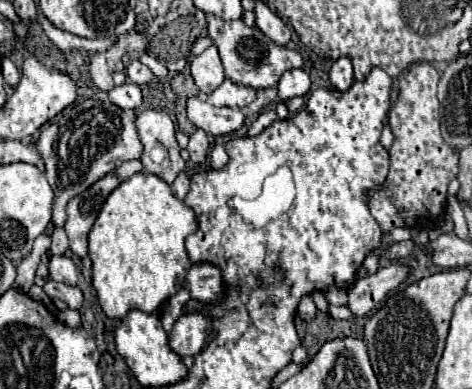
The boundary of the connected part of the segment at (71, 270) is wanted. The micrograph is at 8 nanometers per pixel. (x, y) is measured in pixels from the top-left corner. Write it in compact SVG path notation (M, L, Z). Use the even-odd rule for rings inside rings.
M54 256L48 270L56 282L64 282L68 286L76 286L78 282L78 268L70 256Z

